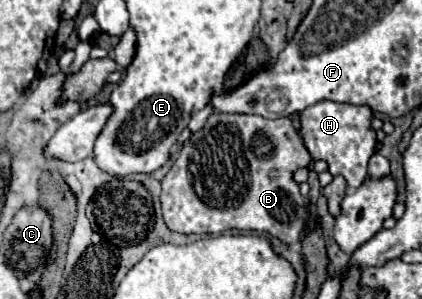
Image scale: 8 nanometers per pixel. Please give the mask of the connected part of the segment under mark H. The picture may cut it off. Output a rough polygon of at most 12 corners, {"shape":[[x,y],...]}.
{"shape":[[320,101],[302,111],[314,161],[360,187],[376,151],[370,107]]}

